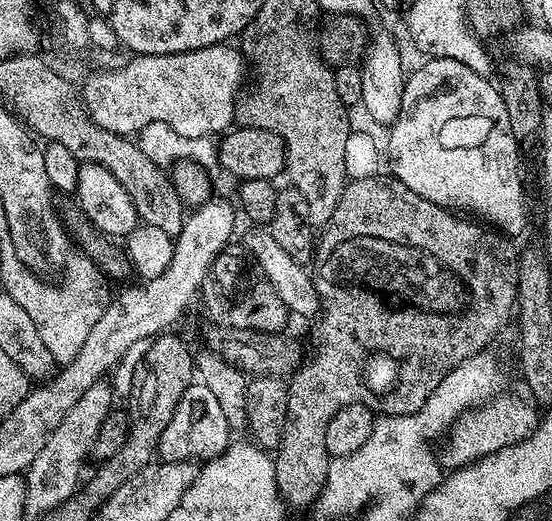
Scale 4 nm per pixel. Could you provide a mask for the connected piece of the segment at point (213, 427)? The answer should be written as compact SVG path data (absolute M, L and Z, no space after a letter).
M199 380L182 392L182 400L174 408L174 416L170 416L170 424L162 431L159 457L166 462L191 462L193 460L211 460L220 457L230 445L230 431L226 415L214 392L206 388Z

